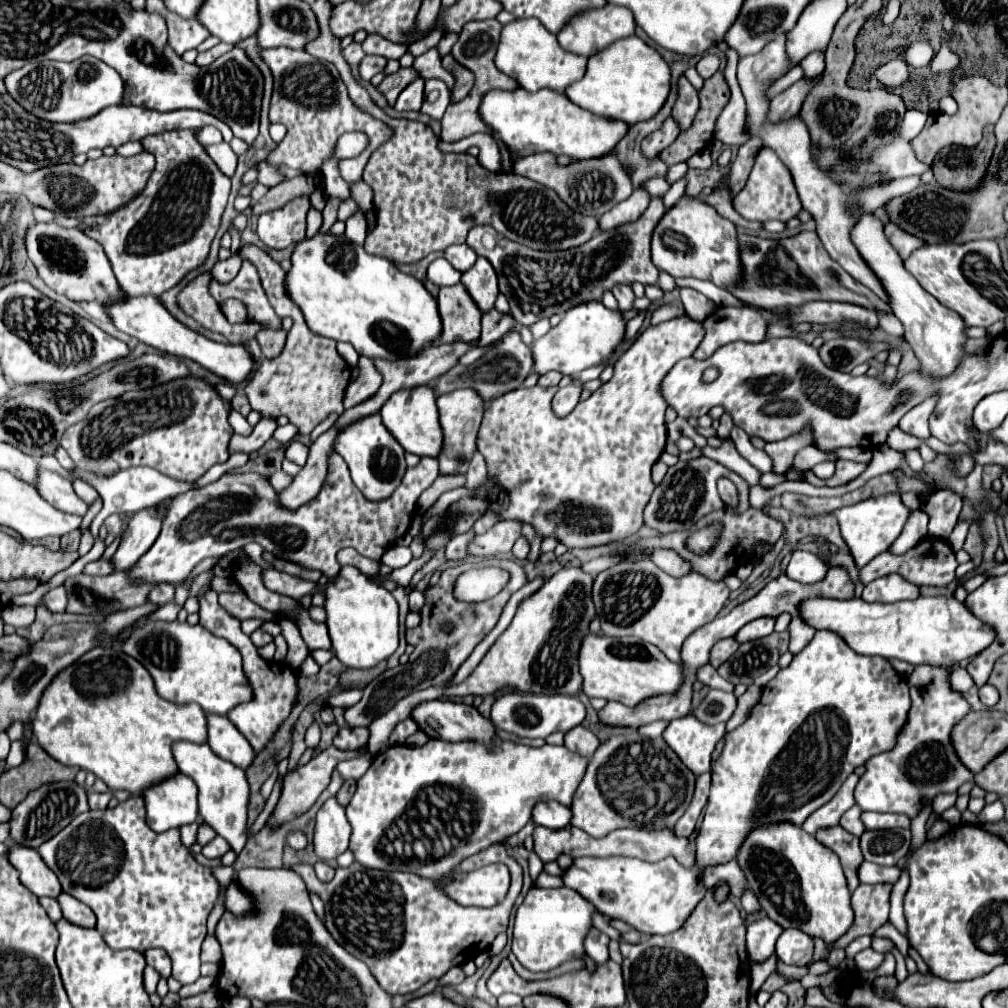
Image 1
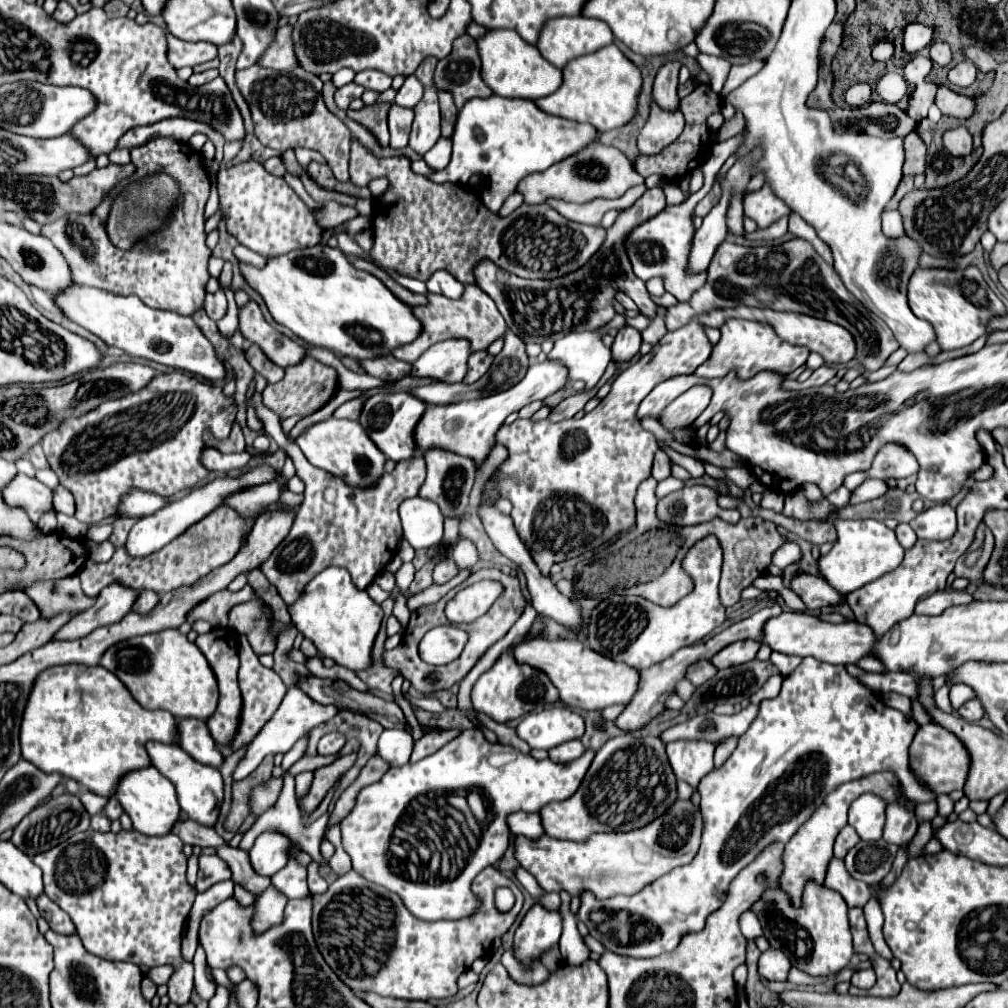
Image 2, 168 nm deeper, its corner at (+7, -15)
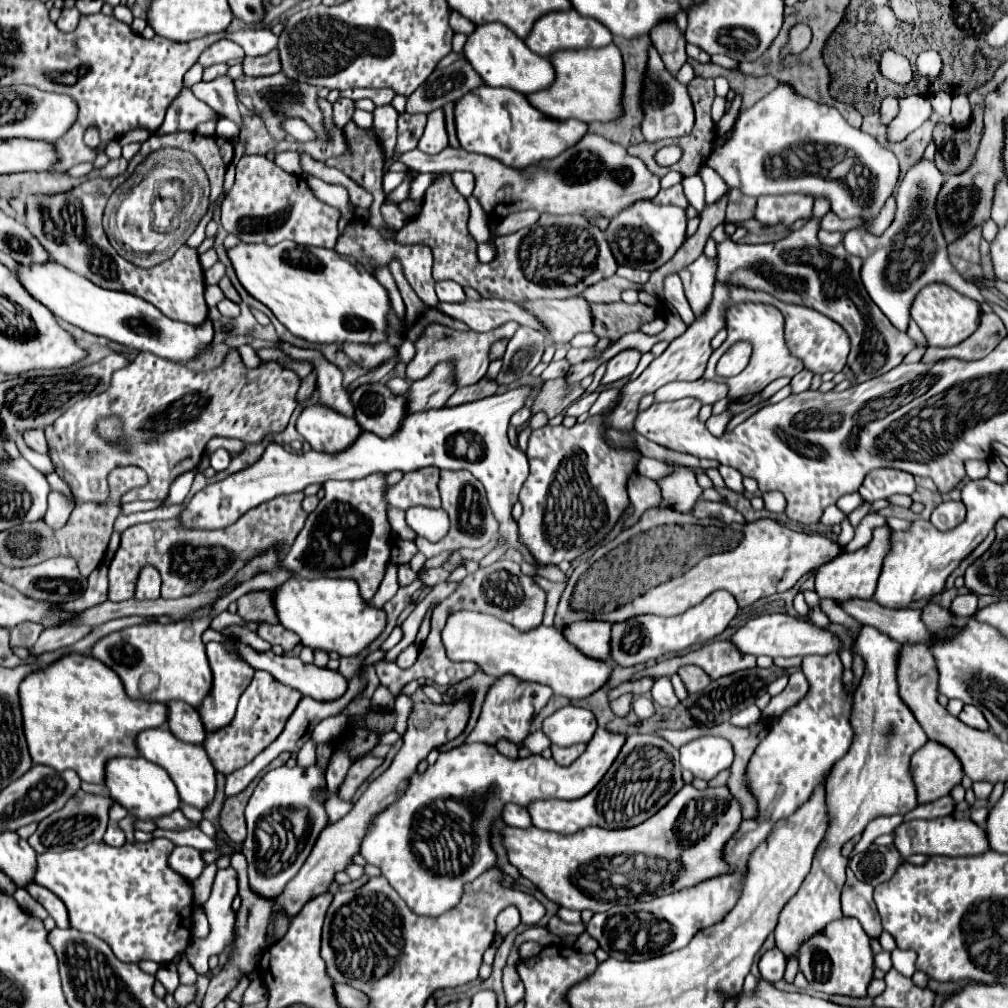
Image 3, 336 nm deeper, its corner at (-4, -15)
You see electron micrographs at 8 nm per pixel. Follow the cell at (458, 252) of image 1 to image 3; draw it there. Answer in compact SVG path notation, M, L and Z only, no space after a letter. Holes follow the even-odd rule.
M438 281L436 283L436 295L440 301L450 301L450 303L460 303L466 299L464 289L452 281Z

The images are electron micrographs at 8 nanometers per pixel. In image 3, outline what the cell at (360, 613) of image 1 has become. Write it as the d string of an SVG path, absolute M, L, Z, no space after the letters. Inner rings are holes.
M288 579L274 591L274 603L280 623L294 631L302 645L322 651L336 651L342 657L362 653L386 627L386 611L360 599L352 579Z

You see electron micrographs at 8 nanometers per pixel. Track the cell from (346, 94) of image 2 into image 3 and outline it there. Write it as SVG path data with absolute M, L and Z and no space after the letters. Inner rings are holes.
M340 97L336 103L334 103L334 123L338 127L344 127L350 119L352 119L352 113L354 113L354 101L352 99L346 99L346 97Z

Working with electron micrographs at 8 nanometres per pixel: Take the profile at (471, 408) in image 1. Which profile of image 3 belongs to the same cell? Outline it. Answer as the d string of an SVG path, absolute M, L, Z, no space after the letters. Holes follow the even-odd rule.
M440 471L440 497L442 497L442 509L450 517L450 531L438 543L416 539L416 547L420 553L424 553L426 557L436 557L442 551L458 551L462 547L476 549L484 547L488 541L498 537L498 521L494 519L488 507L486 491L470 471Z

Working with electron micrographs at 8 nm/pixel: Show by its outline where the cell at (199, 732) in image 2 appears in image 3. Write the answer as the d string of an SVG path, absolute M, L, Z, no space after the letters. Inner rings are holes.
M168 703L168 727L178 739L192 745L204 745L204 725L200 723L198 711L188 707L188 703Z

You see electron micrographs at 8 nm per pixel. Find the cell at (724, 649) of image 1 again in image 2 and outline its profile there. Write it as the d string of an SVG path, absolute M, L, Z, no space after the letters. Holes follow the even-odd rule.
M697 661L697 663L693 663L693 665L687 667L685 679L689 679L695 687L699 687L707 679L711 679L715 673L717 673L717 669L709 661Z

